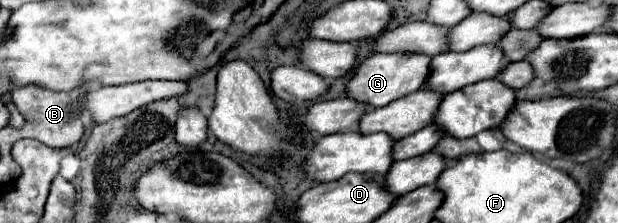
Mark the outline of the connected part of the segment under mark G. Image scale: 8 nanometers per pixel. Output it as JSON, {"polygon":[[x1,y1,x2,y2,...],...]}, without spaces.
{"polygon":[[396,52,396,54,374,54,372,58,364,60,356,74,352,76,350,84,348,84,348,96,358,100,358,102,366,102,372,108,380,108,386,106,398,98,404,98,408,94,418,92,426,80,428,80,428,70,430,70,430,60,424,54,404,54,404,52]]}

